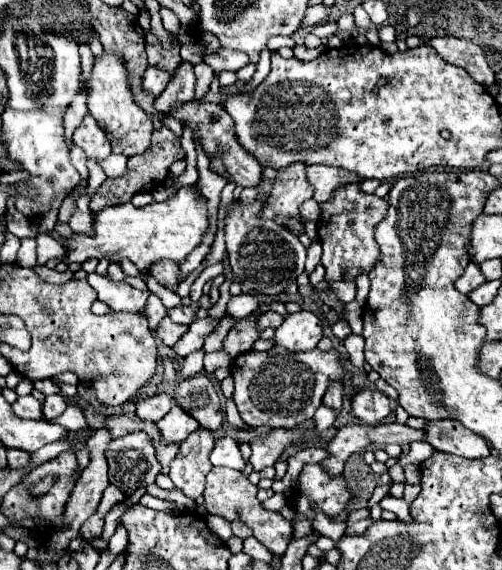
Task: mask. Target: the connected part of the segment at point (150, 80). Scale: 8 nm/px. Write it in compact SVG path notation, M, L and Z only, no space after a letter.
M146 69L142 75L142 87L152 97L158 97L166 89L168 81L170 81L170 77L162 69Z

